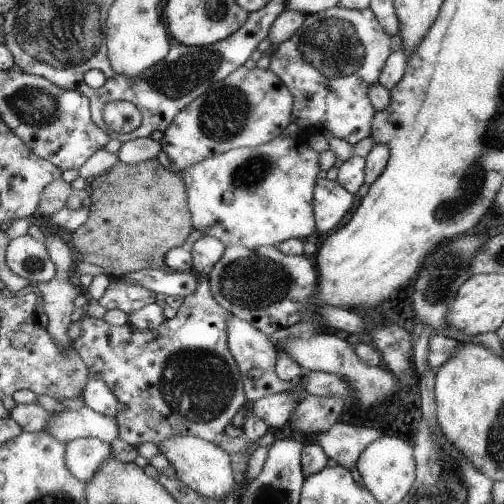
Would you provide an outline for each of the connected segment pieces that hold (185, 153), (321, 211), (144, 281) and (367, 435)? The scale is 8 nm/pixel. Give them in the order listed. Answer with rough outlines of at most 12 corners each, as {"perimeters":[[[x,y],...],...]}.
{"perimeters":[[[245,65],[157,135],[183,171],[283,134],[294,97]],[[319,179],[314,190],[320,232],[334,230],[354,204],[338,180]],[[140,269],[122,282],[156,294],[188,296],[198,287],[193,271]],[[336,421],[310,440],[342,468],[383,434]]]}

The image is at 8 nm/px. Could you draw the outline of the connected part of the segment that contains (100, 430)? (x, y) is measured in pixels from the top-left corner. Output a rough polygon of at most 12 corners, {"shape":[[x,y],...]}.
{"shape":[[84,405],[51,413],[44,431],[64,444],[96,437],[112,444],[116,418]]}

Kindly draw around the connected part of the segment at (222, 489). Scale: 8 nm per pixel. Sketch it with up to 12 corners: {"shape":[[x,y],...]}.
{"shape":[[174,435],[157,444],[179,479],[205,497],[238,486],[214,442]]}

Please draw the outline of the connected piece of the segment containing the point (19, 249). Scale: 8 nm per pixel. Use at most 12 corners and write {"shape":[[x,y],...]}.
{"shape":[[28,233],[9,242],[6,264],[35,283],[56,274],[46,247]]}

